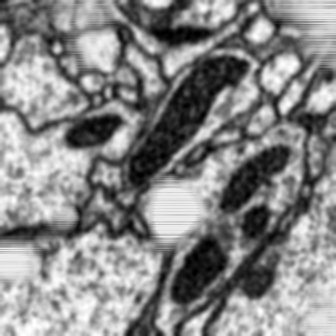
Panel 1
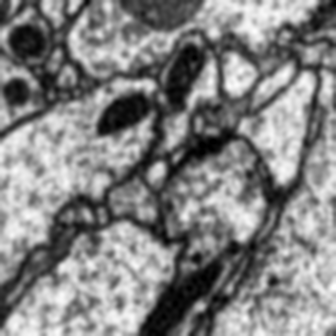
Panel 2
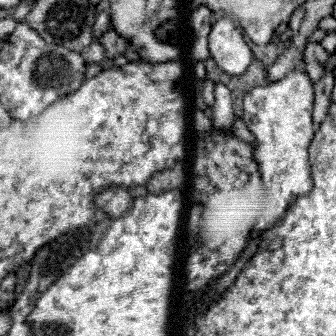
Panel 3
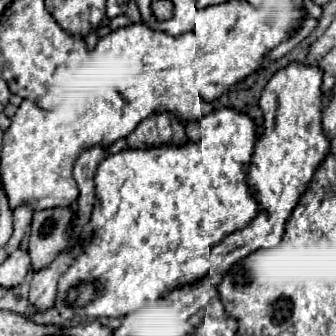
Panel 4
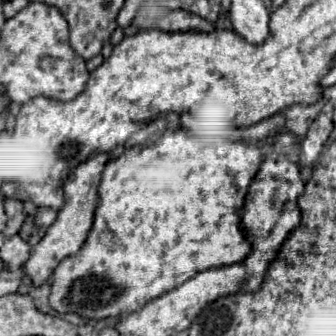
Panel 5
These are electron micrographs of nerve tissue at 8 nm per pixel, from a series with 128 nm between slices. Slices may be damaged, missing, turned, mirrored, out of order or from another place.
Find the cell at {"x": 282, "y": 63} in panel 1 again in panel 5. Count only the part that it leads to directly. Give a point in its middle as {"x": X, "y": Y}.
{"x": 250, "y": 18}

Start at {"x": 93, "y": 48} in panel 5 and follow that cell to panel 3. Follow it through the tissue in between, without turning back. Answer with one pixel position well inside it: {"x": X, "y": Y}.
{"x": 63, "y": 17}

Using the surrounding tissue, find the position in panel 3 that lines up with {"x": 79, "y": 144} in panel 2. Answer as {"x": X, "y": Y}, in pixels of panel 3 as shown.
{"x": 120, "y": 125}

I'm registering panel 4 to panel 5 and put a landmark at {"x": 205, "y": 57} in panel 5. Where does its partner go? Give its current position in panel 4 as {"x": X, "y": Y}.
{"x": 203, "y": 13}

